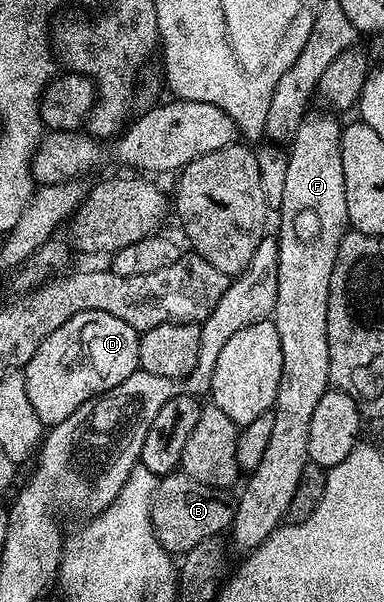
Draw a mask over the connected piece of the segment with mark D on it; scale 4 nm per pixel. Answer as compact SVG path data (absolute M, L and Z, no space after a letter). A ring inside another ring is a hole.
M88 310L68 318L60 330L52 330L26 363L24 375L32 410L43 426L64 422L84 402L120 386L138 367L139 333L128 322L100 310Z

